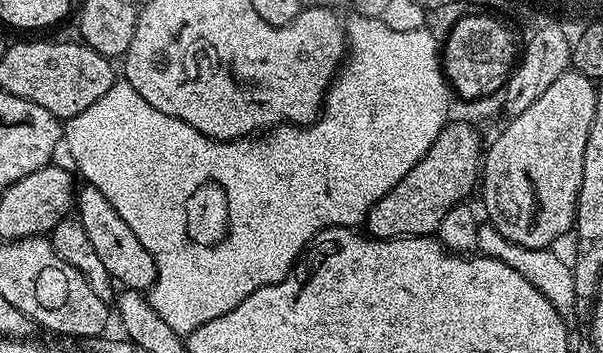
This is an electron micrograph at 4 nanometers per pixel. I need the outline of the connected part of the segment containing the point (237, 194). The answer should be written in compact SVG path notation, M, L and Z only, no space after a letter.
M363 17L353 18L351 27L350 23L350 63L352 59L352 67L347 67L336 77L330 88L330 94L326 99L326 110L321 114L320 118L311 125L281 125L275 129L269 130L263 137L245 137L243 139L234 139L225 141L222 139L211 139L209 135L202 134L198 129L194 129L182 121L178 117L170 117L166 113L162 113L158 109L154 109L152 103L148 103L142 96L135 91L134 88L126 81L117 81L112 84L110 89L106 89L106 94L98 97L98 101L94 101L94 105L90 105L90 109L82 109L82 113L78 113L78 117L67 120L66 126L62 131L62 139L66 144L68 143L68 151L72 154L72 159L76 162L75 170L81 171L84 174L84 183L96 187L101 193L102 197L106 197L106 201L110 201L110 205L114 205L114 209L118 209L118 213L122 217L122 221L126 221L126 225L130 225L130 229L134 229L134 233L138 233L138 239L142 241L142 245L146 245L146 249L154 257L156 262L156 282L152 284L150 290L147 292L146 298L150 306L157 311L158 316L170 325L172 330L176 331L181 337L188 337L188 334L199 332L202 325L206 325L210 321L214 321L218 317L222 317L226 313L230 313L242 301L246 301L246 297L250 297L250 293L254 293L258 289L262 289L271 283L277 283L286 278L290 274L294 264L299 260L303 250L308 246L308 242L316 236L319 231L327 227L351 227L355 228L357 225L363 224L368 217L368 211L375 203L382 197L386 197L386 193L390 193L390 189L394 189L394 185L398 185L398 181L402 181L402 177L406 177L406 173L410 173L410 169L414 169L414 165L418 165L421 157L430 149L430 145L434 145L434 141L438 137L438 133L444 127L445 123L449 122L450 115L448 115L448 95L450 96L450 87L446 82L446 76L442 70L442 55L438 50L438 39L432 35L427 26L419 27L418 29L410 29L406 33L398 33L398 29L390 29L390 25L384 23L383 18L379 19L365 19Z

